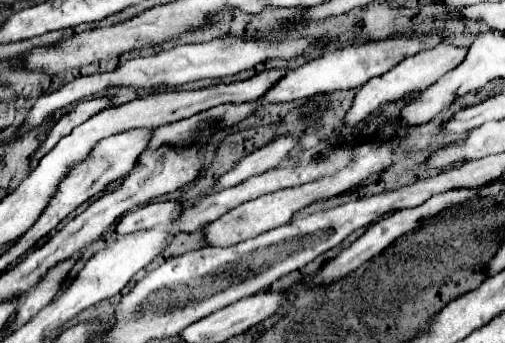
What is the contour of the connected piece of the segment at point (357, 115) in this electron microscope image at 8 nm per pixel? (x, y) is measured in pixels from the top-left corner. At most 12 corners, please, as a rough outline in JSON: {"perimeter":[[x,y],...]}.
{"perimeter":[[442,42],[368,80],[346,116],[364,122],[384,104],[426,90],[462,62],[466,46]]}

